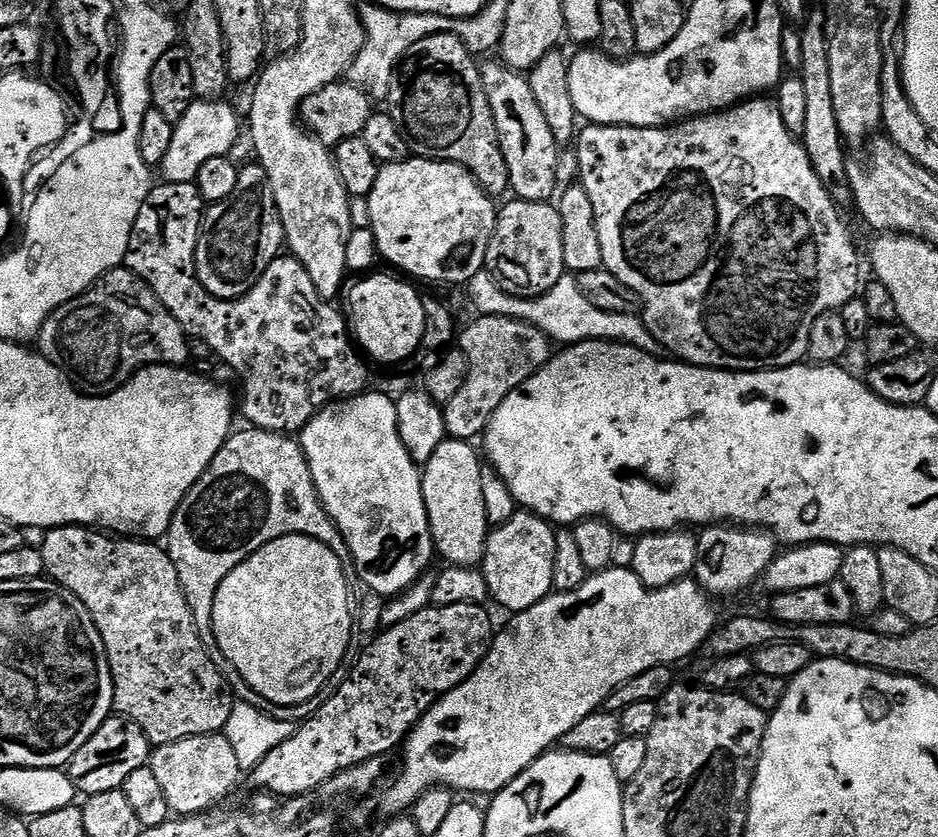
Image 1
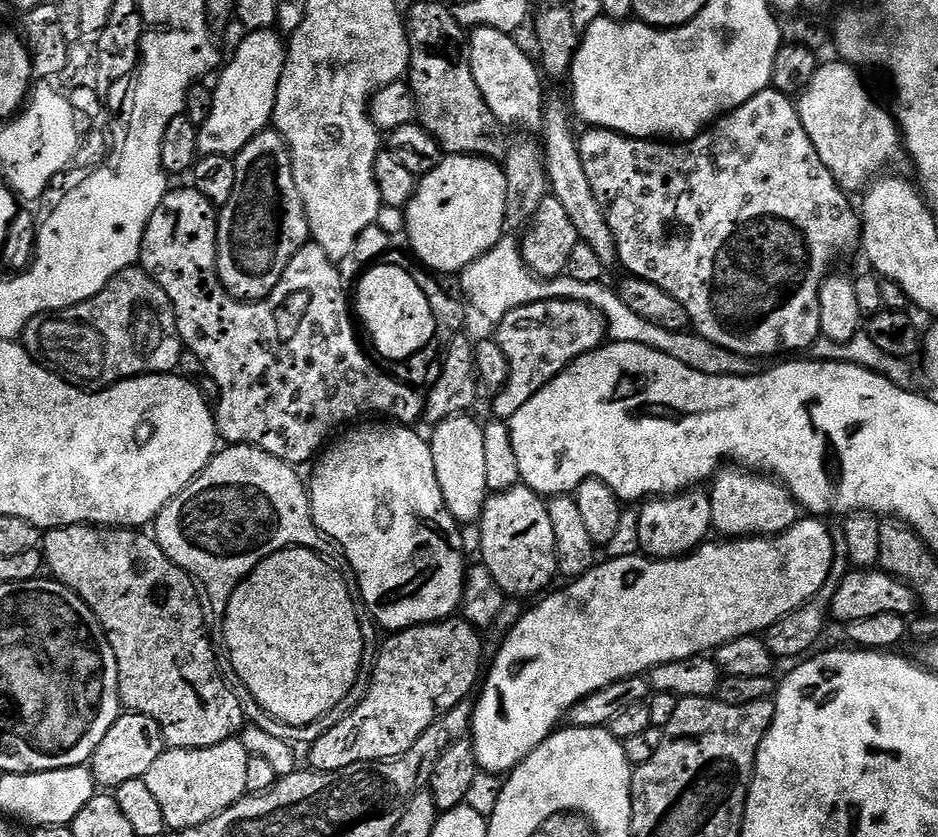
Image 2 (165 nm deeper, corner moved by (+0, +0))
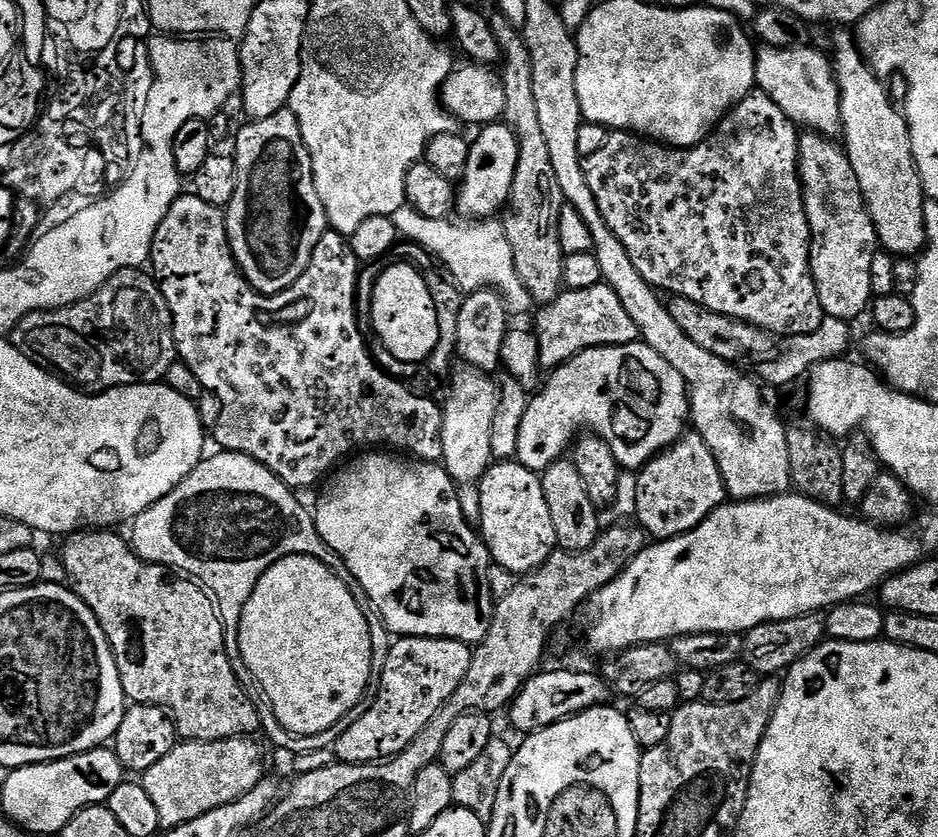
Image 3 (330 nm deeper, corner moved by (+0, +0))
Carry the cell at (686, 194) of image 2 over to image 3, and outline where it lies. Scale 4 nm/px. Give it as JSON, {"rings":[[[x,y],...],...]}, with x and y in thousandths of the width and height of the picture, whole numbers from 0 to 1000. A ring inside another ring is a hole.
{"rings":[[[803,108],[789,124],[786,124],[767,148],[760,152],[755,164],[739,177],[719,177],[704,170],[696,170],[664,155],[646,153],[642,148],[624,147],[616,160],[616,184],[620,194],[620,208],[625,208],[625,222],[629,222],[633,232],[633,241],[638,241],[638,251],[642,251],[642,260],[646,260],[646,270],[667,294],[667,303],[672,303],[672,313],[689,332],[689,337],[700,346],[716,349],[717,355],[730,354],[765,375],[774,375],[784,382],[808,389],[823,398],[827,404],[841,401],[858,401],[878,384],[878,367],[874,363],[870,338],[866,331],[866,319],[861,312],[866,294],[866,276],[857,250],[857,229],[853,226],[853,201],[851,198],[851,179],[854,159],[843,141],[828,127],[814,110]]]}

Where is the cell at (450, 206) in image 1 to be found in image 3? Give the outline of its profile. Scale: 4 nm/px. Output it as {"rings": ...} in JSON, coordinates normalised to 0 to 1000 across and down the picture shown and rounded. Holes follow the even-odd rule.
{"rings":[[[536,146],[517,148],[511,154],[512,164],[499,178],[499,197],[495,204],[495,214],[489,216],[486,231],[486,253],[500,264],[518,263],[530,257],[529,252],[536,250],[542,243],[542,234],[546,229],[548,203],[552,198],[552,170],[550,162]]]}

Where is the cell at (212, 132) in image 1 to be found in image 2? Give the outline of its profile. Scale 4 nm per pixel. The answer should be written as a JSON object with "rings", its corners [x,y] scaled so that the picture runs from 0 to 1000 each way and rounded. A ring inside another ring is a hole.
{"rings":[[[294,36],[264,38],[261,44],[253,55],[247,73],[238,78],[233,87],[235,97],[226,105],[224,139],[217,148],[212,149],[211,174],[216,185],[237,184],[251,188],[275,159],[290,148],[296,98],[303,82],[305,48]]]}

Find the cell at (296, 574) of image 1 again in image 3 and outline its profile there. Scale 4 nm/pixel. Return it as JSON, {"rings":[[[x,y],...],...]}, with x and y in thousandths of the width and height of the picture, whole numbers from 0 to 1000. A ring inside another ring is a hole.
{"rings":[[[306,664],[292,671],[292,676],[288,676],[288,681],[284,681],[284,686],[279,686],[279,691],[275,691],[275,700],[271,700],[271,710],[267,710],[267,719],[262,719],[262,729],[258,729],[254,767],[260,795],[263,796],[272,821],[275,820],[281,826],[280,835],[290,845],[296,863],[301,863],[301,867],[306,875],[312,875],[319,879],[334,879],[335,877],[353,875],[357,865],[369,853],[381,849],[385,845],[384,835],[389,835],[394,815],[394,791],[397,790],[394,748],[390,748],[390,738],[386,734],[386,729],[382,729],[382,719],[377,719],[377,710],[373,710],[373,705],[369,705],[365,691],[360,691],[360,686],[356,686],[356,681],[339,667]]]}

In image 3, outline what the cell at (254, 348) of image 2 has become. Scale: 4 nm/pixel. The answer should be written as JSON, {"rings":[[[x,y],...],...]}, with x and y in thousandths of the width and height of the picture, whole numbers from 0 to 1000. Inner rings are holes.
{"rings":[[[207,232],[189,234],[188,240],[181,246],[177,260],[173,260],[173,265],[164,280],[160,325],[166,341],[171,344],[171,350],[177,356],[183,376],[189,427],[207,444],[216,467],[228,470],[236,478],[236,485],[239,486],[235,507],[228,513],[230,526],[235,529],[233,534],[240,540],[253,540],[271,547],[276,554],[283,554],[306,583],[312,585],[328,583],[332,578],[337,577],[340,579],[359,556],[370,551],[372,546],[385,538],[401,538],[406,533],[413,533],[415,536],[425,538],[436,546],[453,552],[469,552],[473,547],[471,542],[473,493],[470,484],[455,478],[452,473],[447,473],[443,468],[438,468],[434,464],[434,458],[413,448],[410,441],[399,429],[390,404],[383,397],[380,384],[380,339],[385,321],[385,312],[380,309],[374,290],[368,283],[351,275],[339,289],[328,314],[328,321],[318,332],[318,337],[313,337],[308,344],[296,351],[281,354],[264,341],[262,332],[252,317],[252,311],[247,306],[247,295],[243,288],[243,264],[240,254],[233,249],[224,246],[224,241],[215,241],[215,237],[211,237]]]}

